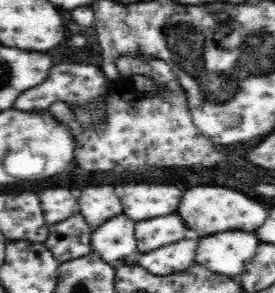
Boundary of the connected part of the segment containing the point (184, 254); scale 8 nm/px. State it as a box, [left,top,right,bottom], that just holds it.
[138,240,196,276]

